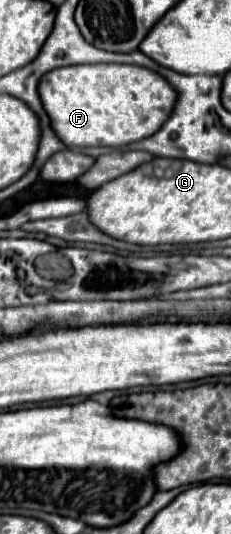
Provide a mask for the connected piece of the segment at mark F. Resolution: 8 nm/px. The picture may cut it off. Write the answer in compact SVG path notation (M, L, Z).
M83 64L51 70L39 84L51 126L67 146L127 146L153 136L171 116L177 92L157 72L129 64Z

